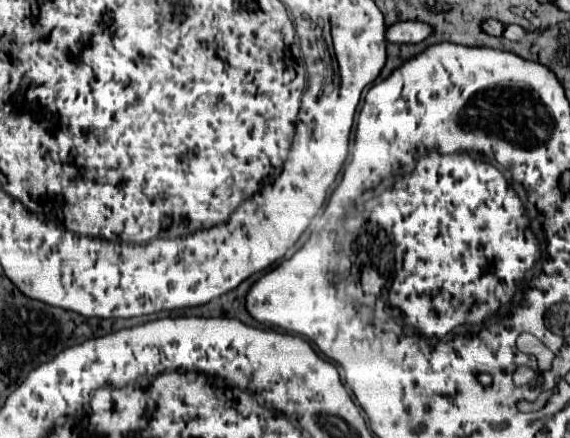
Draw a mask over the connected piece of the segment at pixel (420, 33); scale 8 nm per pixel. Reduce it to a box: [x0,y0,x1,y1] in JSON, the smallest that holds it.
[385,21,431,43]

